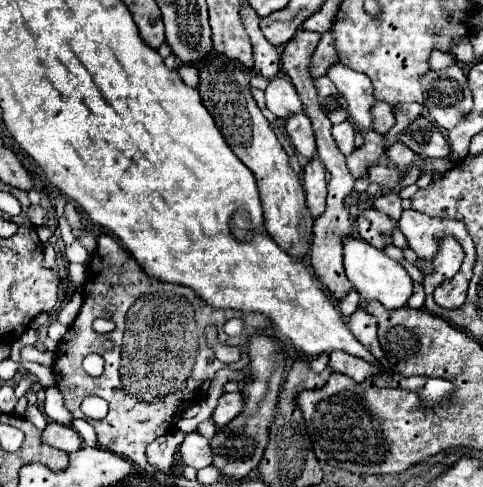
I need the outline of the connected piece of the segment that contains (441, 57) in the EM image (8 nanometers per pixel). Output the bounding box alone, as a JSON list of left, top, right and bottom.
[430,51,454,69]

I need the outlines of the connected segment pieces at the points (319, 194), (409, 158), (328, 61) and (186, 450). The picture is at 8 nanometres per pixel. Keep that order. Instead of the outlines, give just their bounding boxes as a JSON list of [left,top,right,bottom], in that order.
[[302,157,326,217],[388,143,418,167],[310,31,338,77],[180,433,212,469]]

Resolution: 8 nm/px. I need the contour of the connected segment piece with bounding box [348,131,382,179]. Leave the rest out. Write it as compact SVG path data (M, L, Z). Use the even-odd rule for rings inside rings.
M372 131L372 133L368 133L364 145L358 147L358 149L348 157L348 169L350 169L352 177L354 177L354 179L364 177L364 175L366 175L364 169L366 169L368 165L374 165L376 159L380 157L380 153L382 153L382 135L378 135L378 133Z

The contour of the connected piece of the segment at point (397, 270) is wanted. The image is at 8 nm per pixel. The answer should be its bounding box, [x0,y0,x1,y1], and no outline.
[344,237,414,309]

